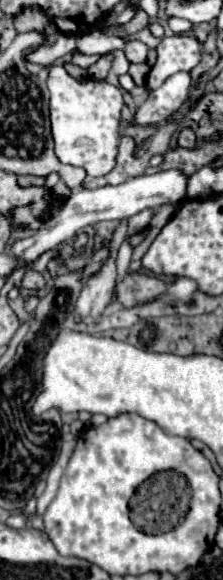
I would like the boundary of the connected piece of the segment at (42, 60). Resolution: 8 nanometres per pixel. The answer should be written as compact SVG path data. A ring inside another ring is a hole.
M53 44L53 46L39 46L35 50L31 50L25 60L27 62L37 62L37 64L45 64L45 66L51 66L55 64L59 58L63 58L65 54L71 54L75 50L75 46L67 44L67 46L61 46L61 44Z

